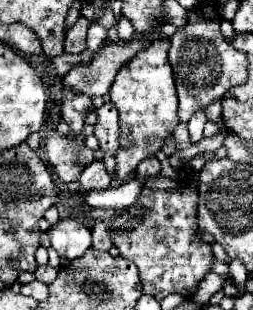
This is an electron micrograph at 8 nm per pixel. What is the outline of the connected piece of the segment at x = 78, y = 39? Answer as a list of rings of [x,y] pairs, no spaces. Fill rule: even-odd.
[[[80,16],[76,20],[76,24],[66,32],[64,50],[68,54],[82,54],[86,50],[86,32],[88,32],[88,26],[90,26],[90,20]]]

